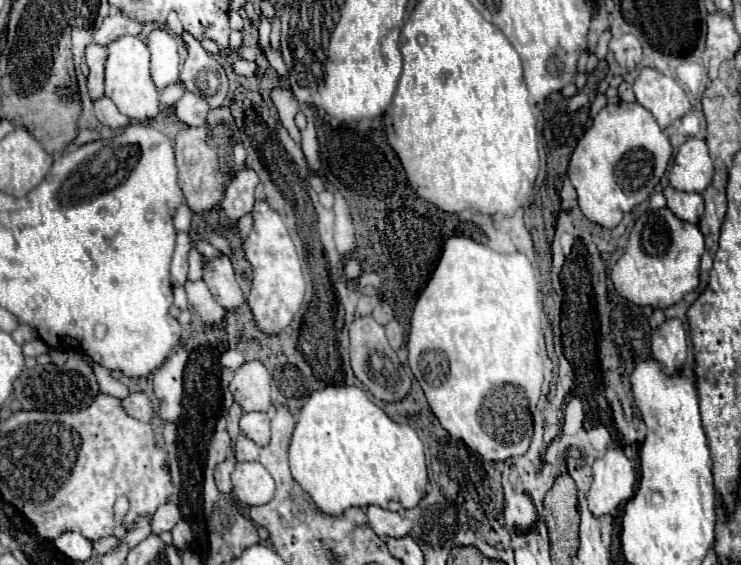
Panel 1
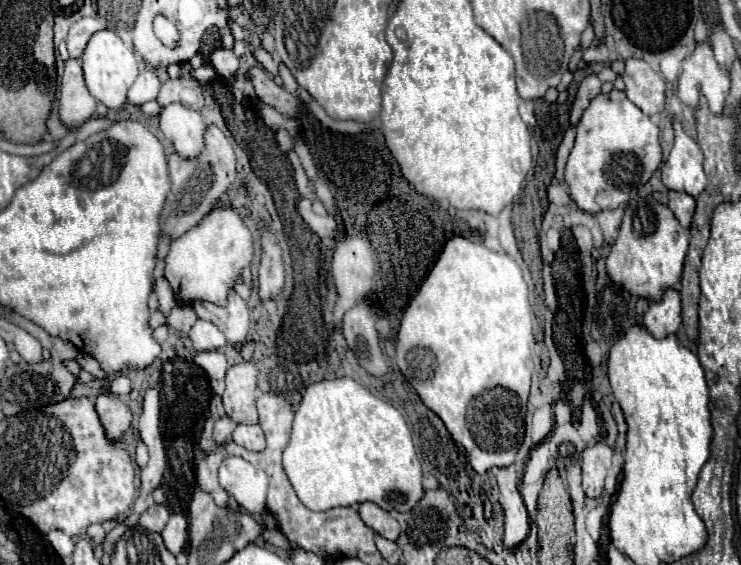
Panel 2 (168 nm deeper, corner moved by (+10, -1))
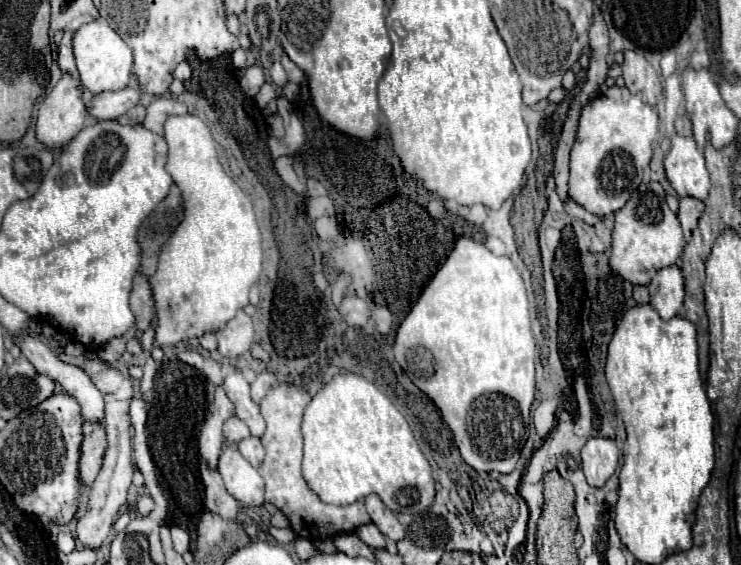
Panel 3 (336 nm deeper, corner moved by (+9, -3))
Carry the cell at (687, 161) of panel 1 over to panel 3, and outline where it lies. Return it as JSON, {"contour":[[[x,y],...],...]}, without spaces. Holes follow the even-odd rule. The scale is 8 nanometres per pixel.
{"contour":[[[671,138],[671,152],[665,158],[665,174],[679,196],[693,196],[699,200],[707,198],[711,182],[703,152],[697,148],[693,138]]]}

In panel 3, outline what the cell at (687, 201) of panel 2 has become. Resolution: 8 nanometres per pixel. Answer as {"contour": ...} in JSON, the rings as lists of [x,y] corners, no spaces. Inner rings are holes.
{"contour":[[[681,198],[681,206],[679,206],[677,218],[679,218],[681,226],[683,226],[685,238],[689,238],[693,228],[697,226],[697,220],[703,214],[703,208],[705,208],[703,202],[697,200],[697,198]]]}

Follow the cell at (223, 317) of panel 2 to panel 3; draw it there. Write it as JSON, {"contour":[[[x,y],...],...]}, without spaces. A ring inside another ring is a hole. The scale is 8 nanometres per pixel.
{"contour":[[[239,312],[225,330],[217,332],[219,354],[225,358],[235,358],[245,354],[253,344],[253,322],[245,312]]]}

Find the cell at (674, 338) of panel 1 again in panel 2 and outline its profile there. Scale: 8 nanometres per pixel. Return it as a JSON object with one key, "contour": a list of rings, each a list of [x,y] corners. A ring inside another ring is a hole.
{"contour":[[[666,290],[662,302],[650,302],[650,310],[644,314],[644,328],[656,338],[672,336],[680,324],[680,296],[676,290]]]}

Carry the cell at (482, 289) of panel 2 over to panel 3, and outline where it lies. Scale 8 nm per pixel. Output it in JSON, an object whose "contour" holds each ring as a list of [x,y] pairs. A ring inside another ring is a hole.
{"contour":[[[471,238],[457,240],[445,264],[401,322],[393,344],[395,360],[405,374],[441,410],[463,460],[477,472],[499,474],[513,472],[519,452],[527,442],[529,408],[535,396],[535,348],[529,300],[521,274],[507,256],[495,256]]]}

